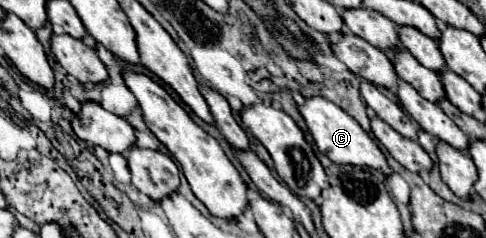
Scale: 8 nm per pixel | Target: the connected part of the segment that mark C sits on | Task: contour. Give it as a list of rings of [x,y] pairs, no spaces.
[[[312,97],[306,99],[300,105],[300,113],[306,119],[306,125],[318,145],[318,149],[336,165],[356,165],[356,167],[370,167],[376,169],[384,175],[392,173],[392,167],[388,165],[384,153],[380,151],[380,147],[376,145],[376,141],[356,123],[356,119],[352,119],[344,109],[336,107],[332,101],[322,99],[322,97]]]

